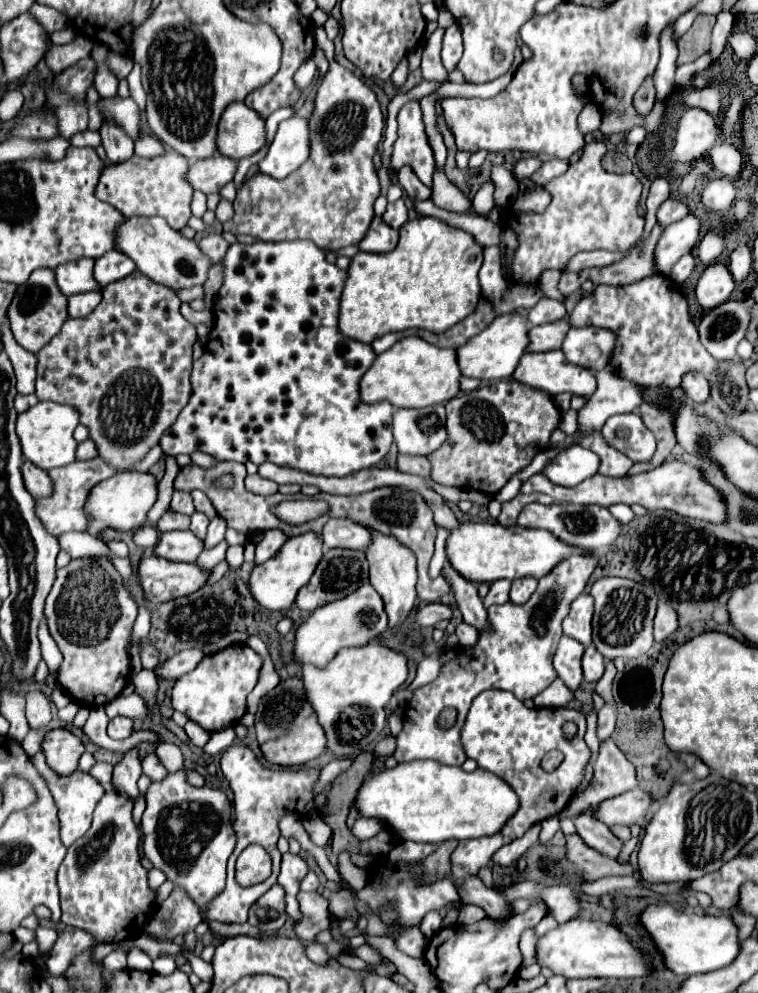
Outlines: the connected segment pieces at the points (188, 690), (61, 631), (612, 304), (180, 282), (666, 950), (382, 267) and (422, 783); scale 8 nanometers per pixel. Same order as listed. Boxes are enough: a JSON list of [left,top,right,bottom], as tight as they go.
[[172,643,262,731],[46,557,138,707],[568,273,718,387],[116,217,212,291],[638,903,740,975],[340,217,482,343],[354,761,516,843]]

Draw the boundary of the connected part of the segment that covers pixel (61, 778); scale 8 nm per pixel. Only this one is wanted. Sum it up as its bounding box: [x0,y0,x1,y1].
[34,753,104,847]

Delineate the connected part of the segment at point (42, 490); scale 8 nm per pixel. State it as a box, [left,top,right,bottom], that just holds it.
[22,461,52,499]

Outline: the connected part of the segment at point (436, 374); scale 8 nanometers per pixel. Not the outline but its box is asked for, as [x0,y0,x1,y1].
[360,337,460,409]

